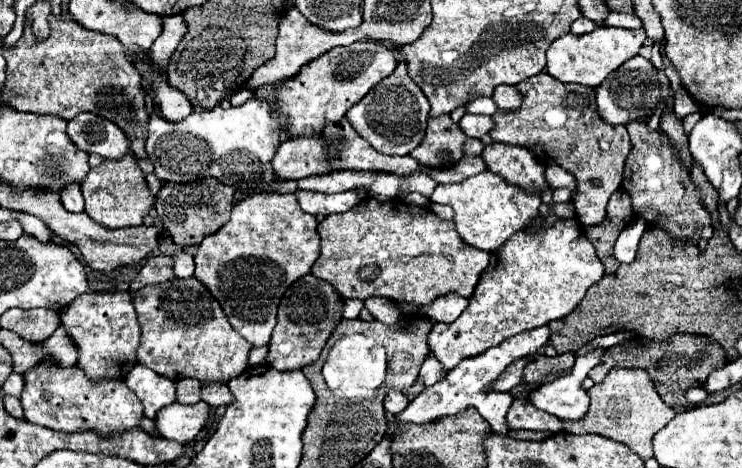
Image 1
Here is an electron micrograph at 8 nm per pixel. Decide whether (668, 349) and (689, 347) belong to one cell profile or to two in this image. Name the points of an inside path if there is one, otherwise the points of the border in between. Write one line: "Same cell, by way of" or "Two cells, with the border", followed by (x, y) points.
Same cell, by way of (679, 348)

